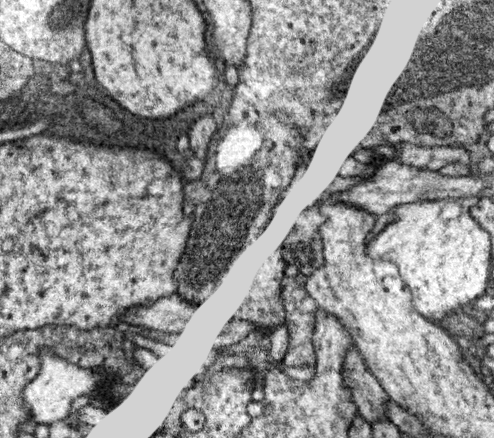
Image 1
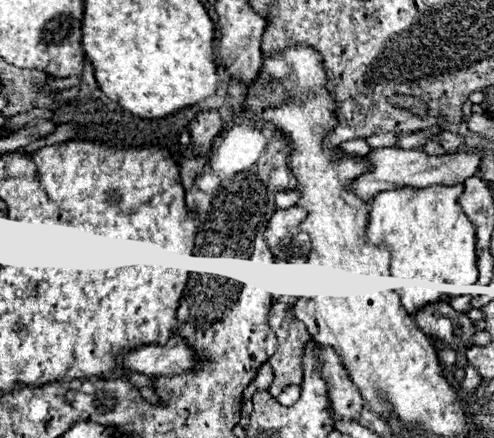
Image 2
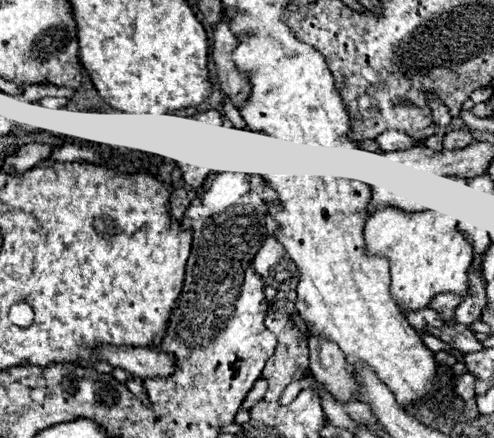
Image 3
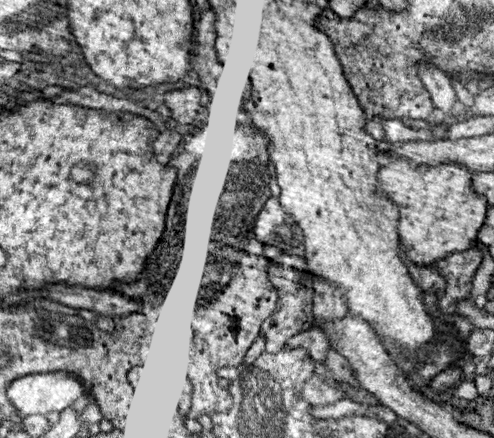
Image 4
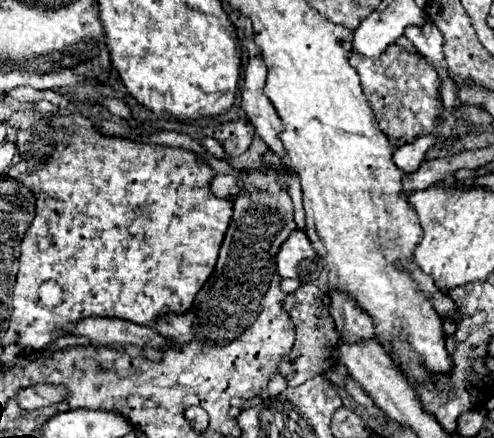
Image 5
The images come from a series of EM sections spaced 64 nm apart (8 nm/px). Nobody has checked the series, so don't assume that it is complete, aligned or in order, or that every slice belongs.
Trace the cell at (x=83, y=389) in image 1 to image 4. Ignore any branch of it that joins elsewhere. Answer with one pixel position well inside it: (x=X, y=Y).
(x=42, y=394)

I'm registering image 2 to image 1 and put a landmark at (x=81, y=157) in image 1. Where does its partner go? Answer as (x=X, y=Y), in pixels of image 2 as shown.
(x=92, y=169)

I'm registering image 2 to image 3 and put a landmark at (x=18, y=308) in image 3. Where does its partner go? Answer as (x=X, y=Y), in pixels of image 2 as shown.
(x=17, y=321)

